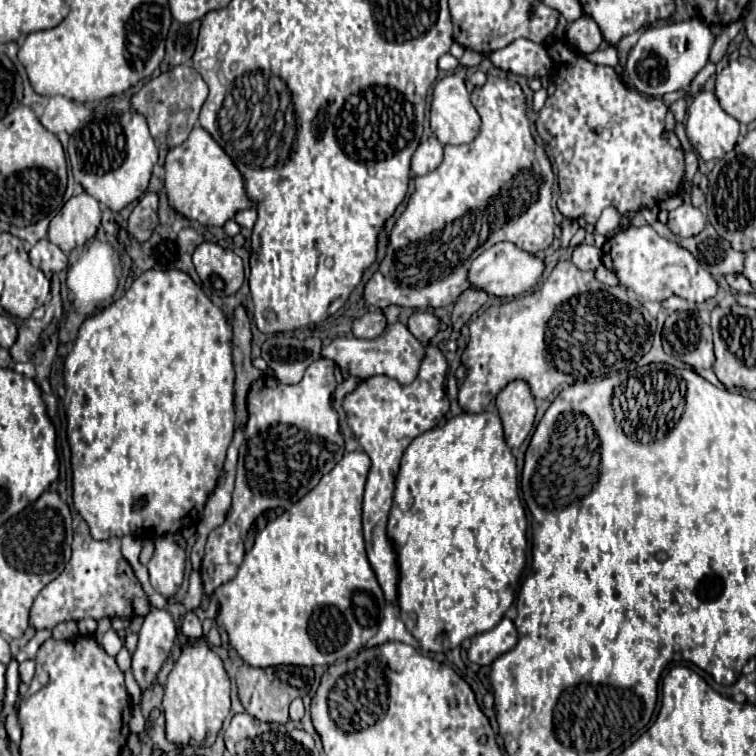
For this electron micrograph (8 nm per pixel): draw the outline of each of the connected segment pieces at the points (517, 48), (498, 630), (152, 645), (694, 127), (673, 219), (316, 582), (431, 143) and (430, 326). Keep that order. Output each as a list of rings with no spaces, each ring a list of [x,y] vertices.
[[[520,38],[500,50],[490,52],[490,60],[494,62],[494,66],[502,70],[510,70],[514,74],[522,74],[528,78],[538,76],[542,78],[544,86],[550,84],[552,60],[544,44],[536,44],[532,40]]]
[[[504,618],[492,630],[476,634],[472,638],[472,646],[468,650],[468,660],[474,662],[474,664],[480,664],[480,666],[488,666],[498,656],[502,656],[504,652],[512,650],[516,646],[516,642],[518,642],[516,628],[514,628],[512,620]]]
[[[146,616],[138,638],[138,648],[132,654],[132,674],[140,690],[146,692],[174,646],[176,624],[172,616]]]
[[[700,90],[688,106],[686,132],[694,150],[704,160],[714,160],[736,146],[738,122],[720,108],[714,92]]]
[[[684,202],[682,206],[678,206],[668,214],[668,224],[674,234],[682,238],[690,238],[690,236],[698,236],[706,228],[706,216],[702,214],[700,208],[692,206],[690,202]]]
[[[364,452],[344,454],[314,490],[256,536],[254,548],[246,552],[238,574],[216,590],[214,596],[220,604],[216,622],[228,632],[230,646],[248,666],[332,666],[364,648],[376,634],[386,602],[368,564],[362,538],[362,494],[368,472],[370,458]]]
[[[430,136],[428,140],[424,140],[412,156],[412,172],[416,176],[422,176],[436,170],[442,162],[442,148],[444,146],[438,142],[436,136]]]
[[[414,312],[408,320],[408,330],[426,346],[438,332],[438,318],[432,312]]]

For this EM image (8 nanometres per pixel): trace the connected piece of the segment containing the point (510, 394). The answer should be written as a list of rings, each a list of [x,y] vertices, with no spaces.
[[[512,380],[496,396],[496,406],[504,424],[508,446],[518,448],[530,434],[536,418],[536,404],[530,386],[524,380]]]

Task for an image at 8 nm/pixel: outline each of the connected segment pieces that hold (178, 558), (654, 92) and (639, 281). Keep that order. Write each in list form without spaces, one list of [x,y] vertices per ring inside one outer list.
[[[172,536],[156,538],[154,556],[148,562],[150,584],[154,590],[164,598],[174,596],[184,580],[185,563],[186,552],[172,540]]]
[[[699,17],[646,28],[628,56],[626,68],[632,84],[638,92],[650,96],[664,96],[666,92],[688,88],[692,78],[706,66],[712,40],[714,36],[710,36],[708,26]]]
[[[652,226],[628,228],[608,240],[612,270],[616,272],[622,286],[632,288],[644,300],[660,302],[670,296],[680,296],[692,304],[716,296],[718,284],[712,274],[682,246],[658,236]]]

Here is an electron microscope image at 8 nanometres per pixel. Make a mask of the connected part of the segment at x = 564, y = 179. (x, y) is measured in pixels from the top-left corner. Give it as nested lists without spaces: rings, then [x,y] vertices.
[[[550,40],[548,50],[556,50],[558,72],[554,68],[552,78],[558,88],[552,96],[548,96],[544,108],[540,110],[536,130],[540,138],[552,148],[558,164],[558,210],[562,216],[570,220],[584,218],[588,224],[596,224],[602,210],[608,206],[614,206],[620,214],[626,214],[638,212],[642,208],[654,208],[656,202],[664,202],[680,194],[684,182],[684,152],[672,148],[664,138],[668,106],[662,100],[648,100],[642,94],[628,90],[614,68],[588,62],[562,40]]]

